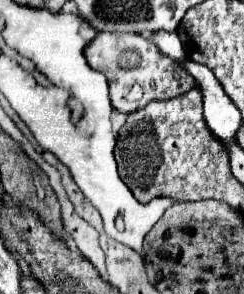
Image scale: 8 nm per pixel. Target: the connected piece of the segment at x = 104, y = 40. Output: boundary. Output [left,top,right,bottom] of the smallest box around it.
[83,32,195,114]

